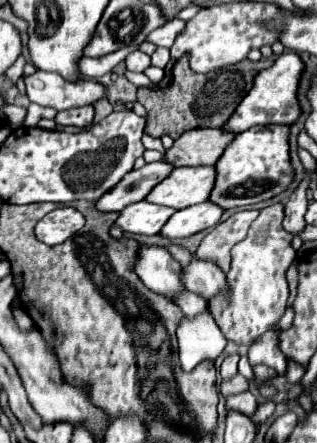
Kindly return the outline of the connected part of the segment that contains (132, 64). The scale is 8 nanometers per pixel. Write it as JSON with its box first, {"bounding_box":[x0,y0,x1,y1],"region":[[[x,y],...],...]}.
{"bounding_box":[125,50,149,72],"region":[[[133,50],[127,58],[125,58],[125,66],[127,70],[133,70],[133,72],[143,72],[145,68],[149,68],[149,56],[143,54],[141,50]]]}

